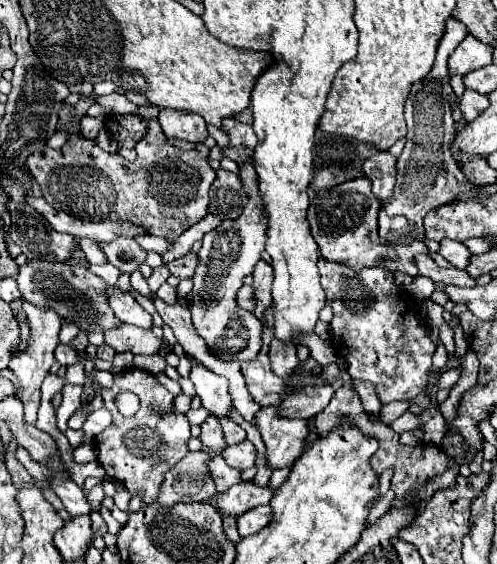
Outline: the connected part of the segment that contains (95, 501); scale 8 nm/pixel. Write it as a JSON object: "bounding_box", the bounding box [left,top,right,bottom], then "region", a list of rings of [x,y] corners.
{"bounding_box":[86,485,104,511],"region":[[[96,485],[92,491],[86,493],[86,501],[90,505],[92,511],[98,511],[100,505],[102,505],[102,499],[104,499],[104,491],[102,491],[102,485]]]}

